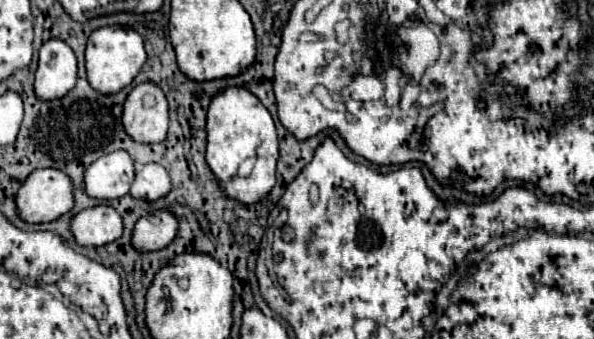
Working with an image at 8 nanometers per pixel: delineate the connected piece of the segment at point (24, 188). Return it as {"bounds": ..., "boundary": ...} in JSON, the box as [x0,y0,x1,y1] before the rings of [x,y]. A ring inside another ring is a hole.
{"bounds":[17,169,75,223],"boundary":[[[37,169],[17,191],[17,209],[27,223],[47,223],[75,205],[73,183],[59,169]]]}

